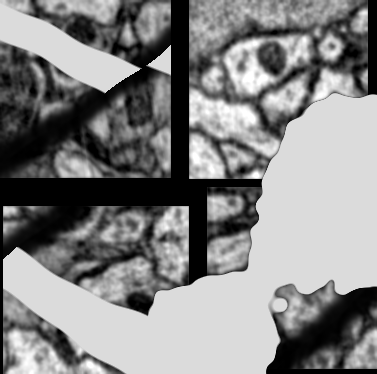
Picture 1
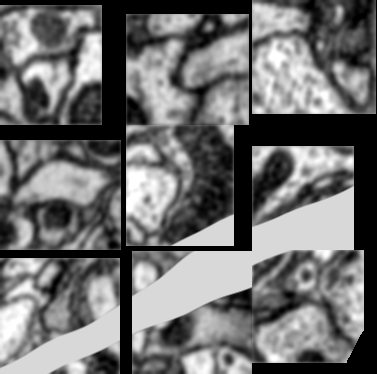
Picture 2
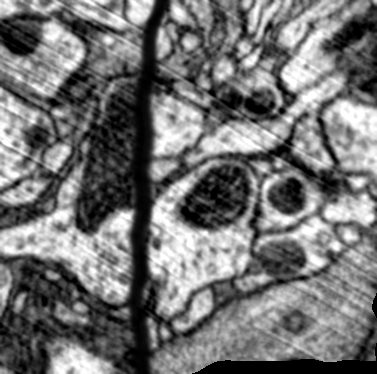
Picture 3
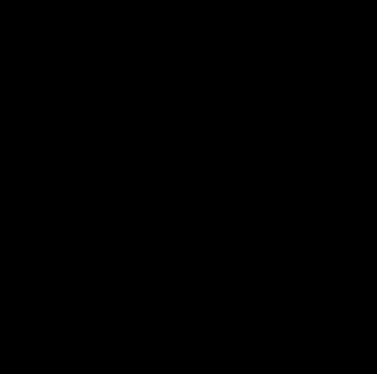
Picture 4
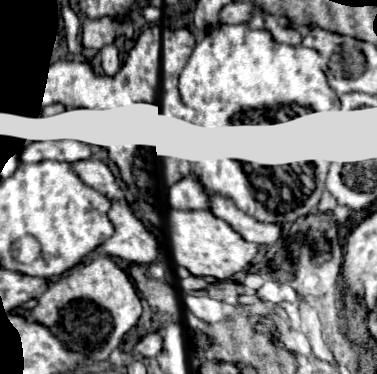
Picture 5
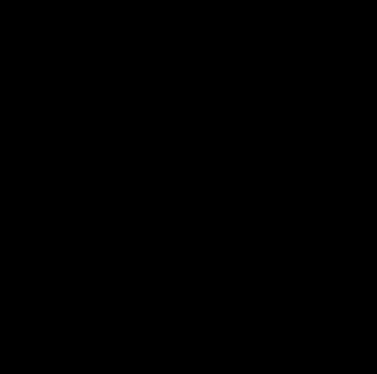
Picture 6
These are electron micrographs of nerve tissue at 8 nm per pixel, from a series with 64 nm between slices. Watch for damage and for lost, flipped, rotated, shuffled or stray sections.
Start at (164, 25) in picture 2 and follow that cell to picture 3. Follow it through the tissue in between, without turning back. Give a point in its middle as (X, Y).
(202, 305)

